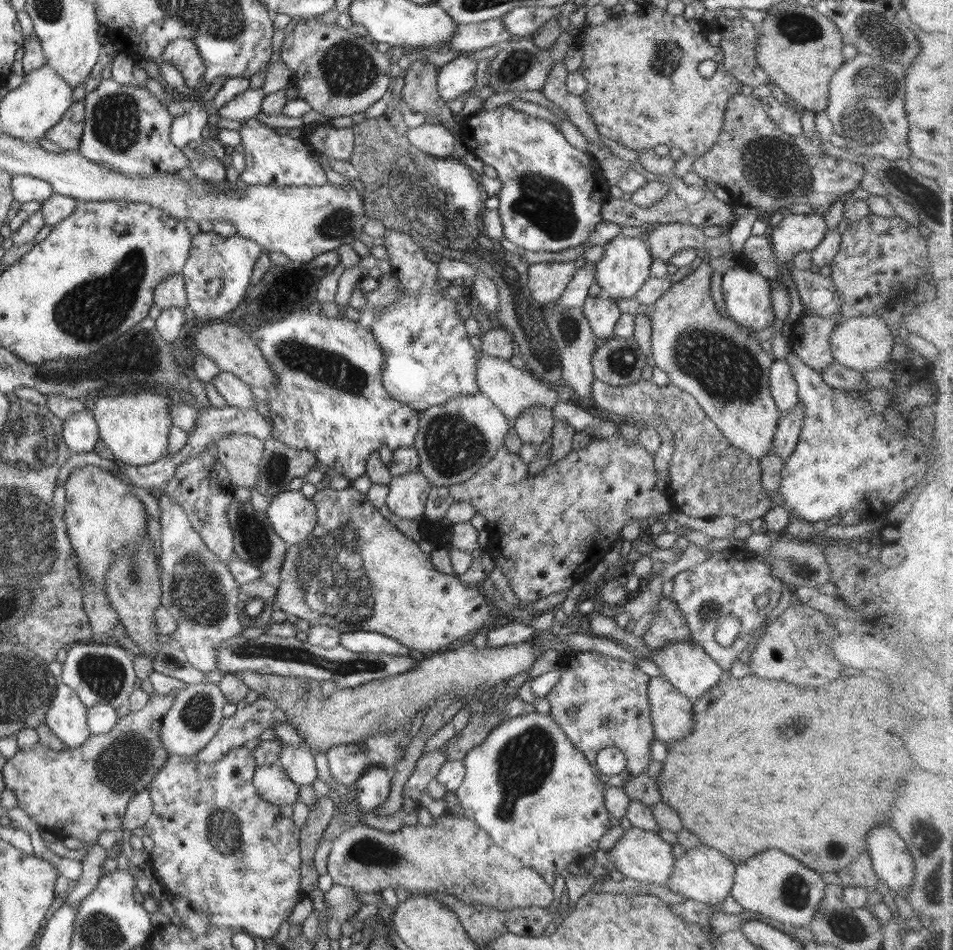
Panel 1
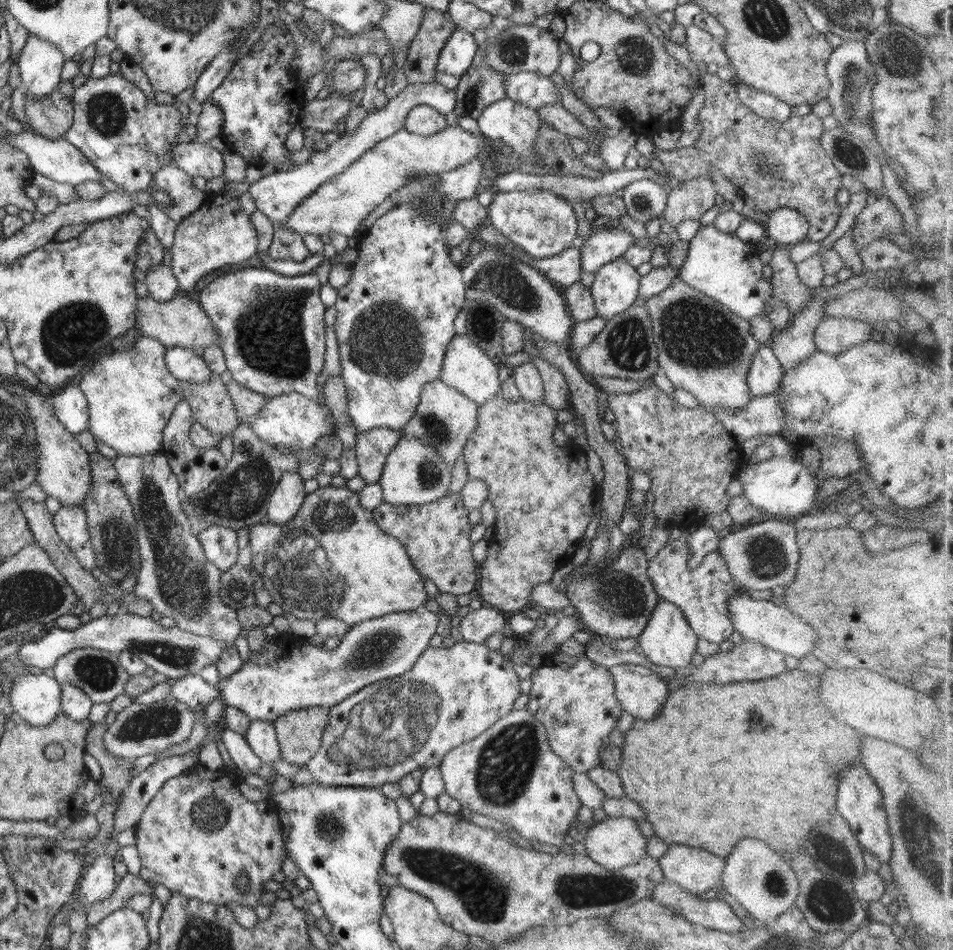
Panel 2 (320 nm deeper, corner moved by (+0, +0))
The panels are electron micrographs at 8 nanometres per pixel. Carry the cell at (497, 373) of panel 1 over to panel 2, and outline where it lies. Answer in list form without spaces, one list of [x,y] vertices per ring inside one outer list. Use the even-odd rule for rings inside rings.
[[[456,334],[448,343],[442,372],[440,372],[440,381],[480,406],[486,404],[490,398],[501,394],[502,383],[498,379],[501,365],[492,361],[492,358],[488,357],[466,335]]]

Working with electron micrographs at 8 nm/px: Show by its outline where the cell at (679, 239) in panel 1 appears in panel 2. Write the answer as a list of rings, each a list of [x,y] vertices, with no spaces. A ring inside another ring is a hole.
[[[696,177],[672,184],[662,216],[674,228],[684,220],[700,220],[701,215],[715,206],[717,195],[710,177]]]

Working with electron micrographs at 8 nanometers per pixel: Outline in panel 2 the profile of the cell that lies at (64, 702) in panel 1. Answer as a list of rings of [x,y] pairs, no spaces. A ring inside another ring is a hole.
[[[42,673],[16,676],[9,701],[13,712],[28,724],[50,724],[61,710],[61,686],[54,677]]]

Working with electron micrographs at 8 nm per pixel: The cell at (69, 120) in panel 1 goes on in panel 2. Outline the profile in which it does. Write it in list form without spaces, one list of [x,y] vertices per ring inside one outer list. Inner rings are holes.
[[[60,79],[48,96],[24,95],[25,116],[30,130],[48,140],[64,138],[73,123],[73,96],[75,90],[71,81]]]

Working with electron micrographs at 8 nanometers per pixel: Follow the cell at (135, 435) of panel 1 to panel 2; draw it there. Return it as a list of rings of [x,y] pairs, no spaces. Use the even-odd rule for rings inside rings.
[[[146,335],[138,338],[130,349],[116,346],[112,354],[104,354],[88,372],[84,372],[82,381],[78,384],[79,390],[87,399],[87,430],[95,439],[116,450],[118,455],[144,456],[158,452],[162,446],[164,428],[172,418],[172,411],[180,400],[184,400],[179,389],[180,381],[172,376],[164,363],[166,349],[161,342]]]

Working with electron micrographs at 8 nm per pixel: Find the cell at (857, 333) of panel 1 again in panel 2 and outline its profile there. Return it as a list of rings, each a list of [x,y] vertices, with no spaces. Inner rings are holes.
[[[828,317],[820,321],[814,333],[814,342],[818,351],[827,354],[840,354],[844,349],[850,348],[855,344],[862,344],[871,339],[871,332],[874,331],[873,323],[870,321],[859,321],[848,317]]]

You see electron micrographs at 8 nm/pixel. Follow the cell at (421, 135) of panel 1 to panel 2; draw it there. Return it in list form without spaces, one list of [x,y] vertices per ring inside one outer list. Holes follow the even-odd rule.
[[[419,104],[407,114],[404,128],[420,136],[434,136],[446,126],[445,114],[427,104]]]

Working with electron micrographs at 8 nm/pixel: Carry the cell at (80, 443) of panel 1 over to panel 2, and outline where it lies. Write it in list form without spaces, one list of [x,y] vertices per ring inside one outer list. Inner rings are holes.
[[[67,385],[56,395],[50,395],[51,406],[58,422],[68,432],[80,434],[89,426],[87,399],[78,387]]]

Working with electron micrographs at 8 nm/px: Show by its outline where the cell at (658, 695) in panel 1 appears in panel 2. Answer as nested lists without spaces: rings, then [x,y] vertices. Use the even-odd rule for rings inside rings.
[[[621,664],[607,668],[613,674],[614,694],[620,706],[636,719],[651,719],[663,706],[668,684],[662,675],[636,664]]]

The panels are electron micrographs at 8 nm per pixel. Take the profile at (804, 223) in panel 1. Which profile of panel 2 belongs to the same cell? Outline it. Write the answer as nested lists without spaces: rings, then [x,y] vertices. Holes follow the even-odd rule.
[[[779,208],[767,213],[769,217],[764,227],[769,242],[779,246],[789,246],[807,240],[808,221],[796,209]]]

